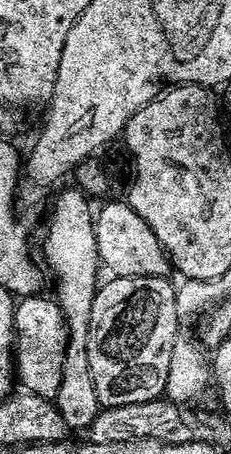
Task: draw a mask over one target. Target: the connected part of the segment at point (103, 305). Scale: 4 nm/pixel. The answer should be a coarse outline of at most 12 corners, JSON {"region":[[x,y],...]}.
{"region":[[115,277],[91,307],[102,407],[156,401],[178,344],[177,289]]}

